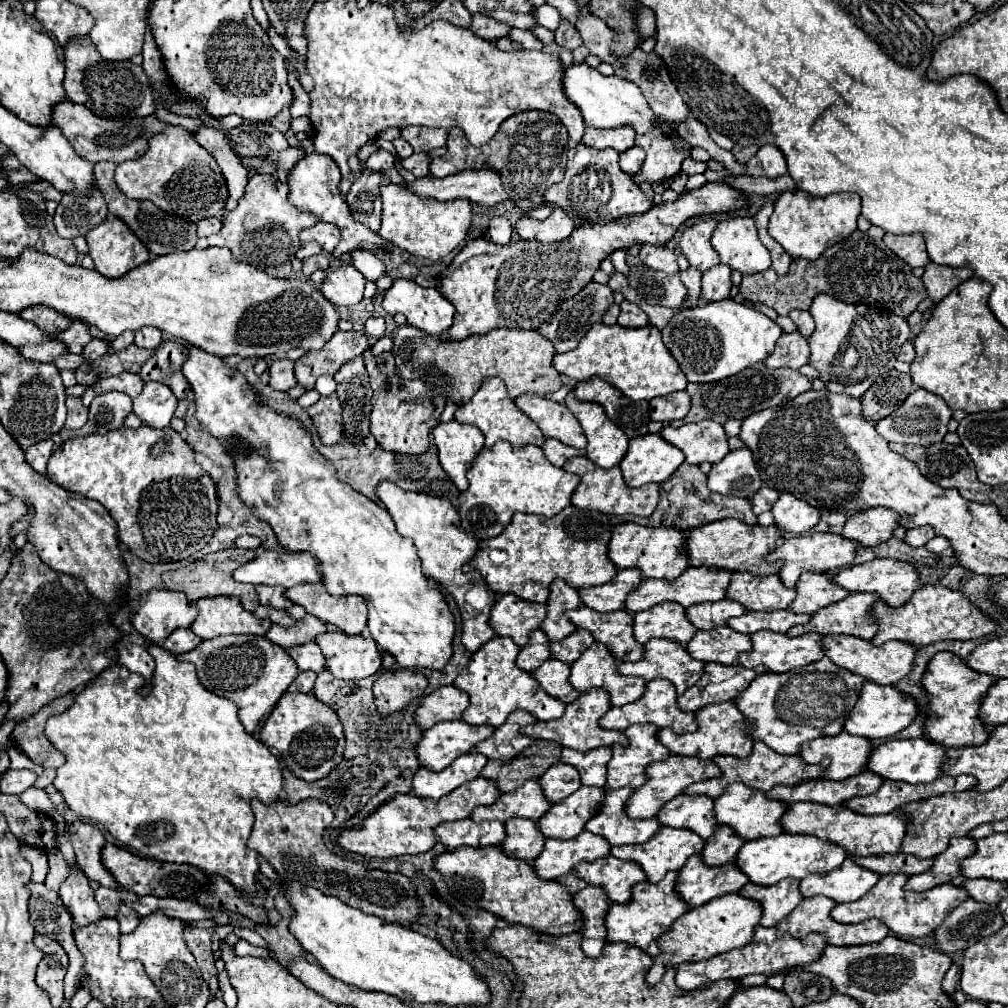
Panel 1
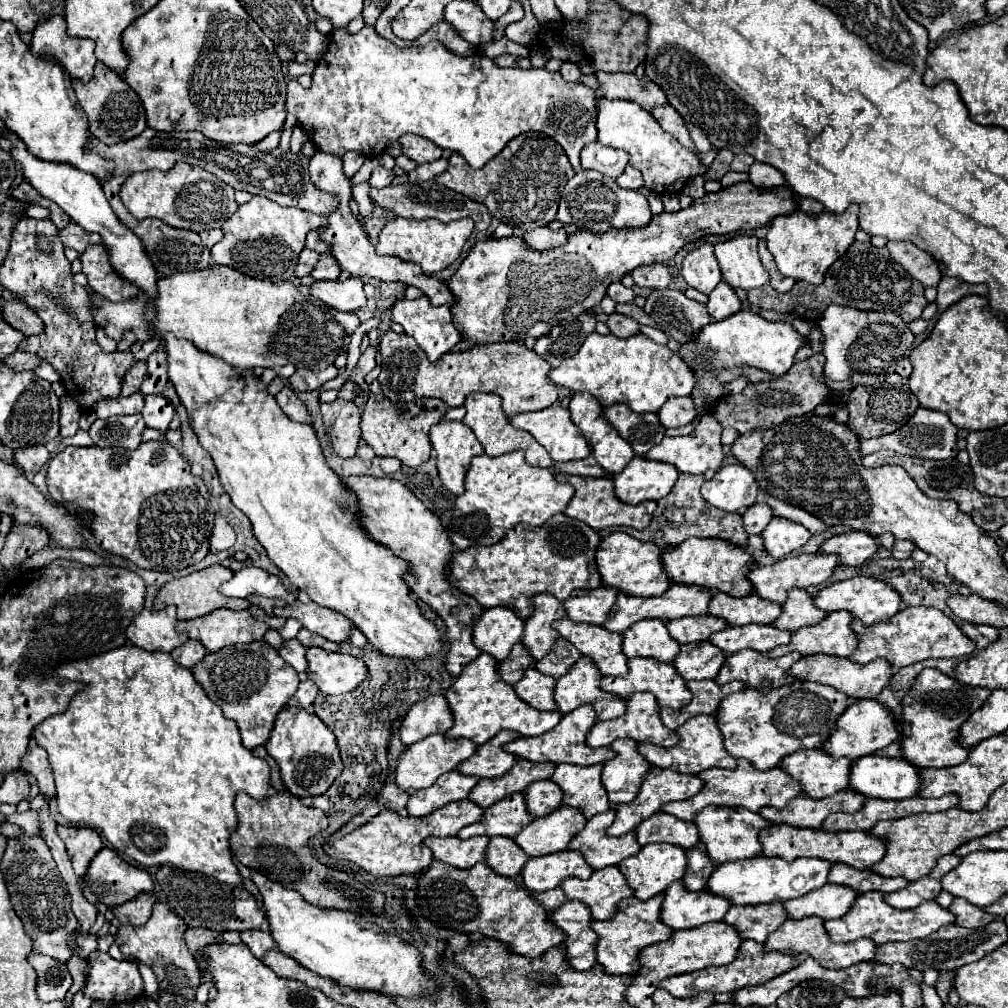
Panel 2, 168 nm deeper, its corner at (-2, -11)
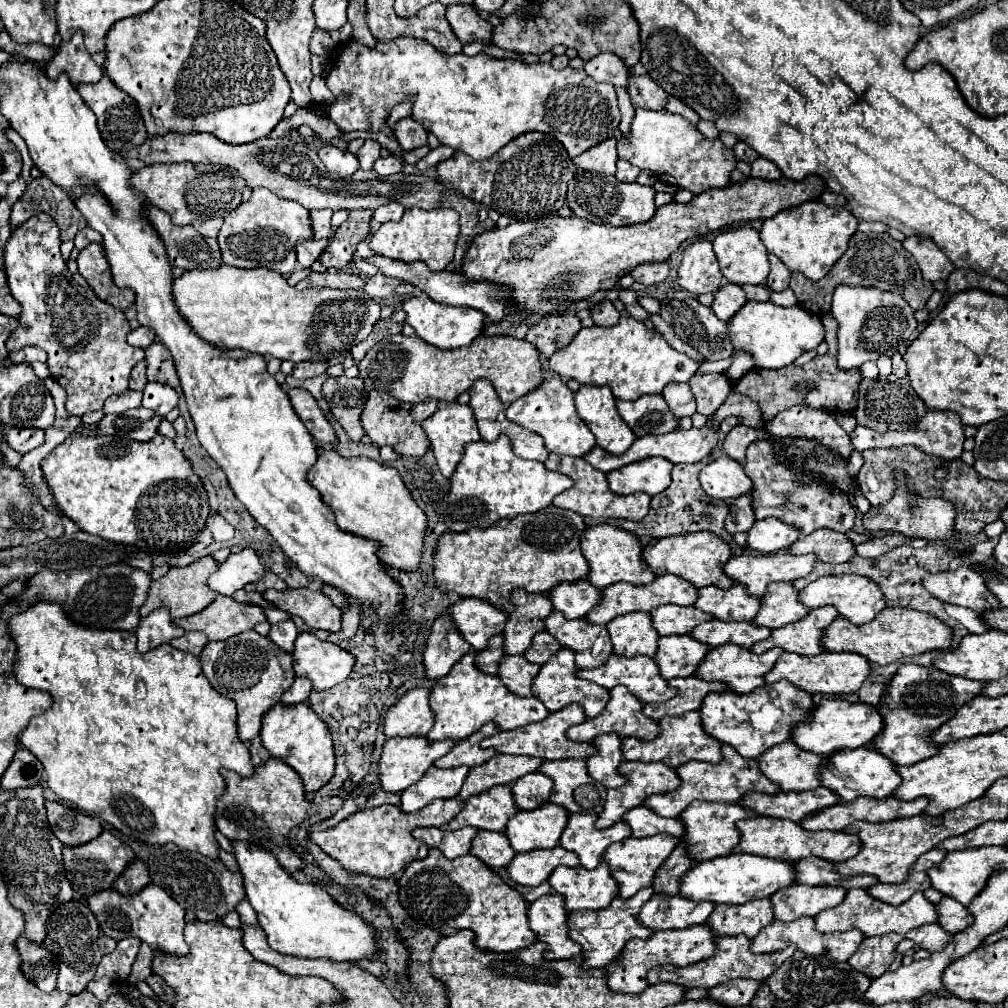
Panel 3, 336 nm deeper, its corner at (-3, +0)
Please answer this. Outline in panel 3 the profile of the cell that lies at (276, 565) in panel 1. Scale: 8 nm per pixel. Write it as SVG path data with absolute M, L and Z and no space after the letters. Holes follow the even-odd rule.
M242 549L240 553L232 553L218 571L208 579L208 585L220 595L234 595L234 591L242 589L246 583L256 583L264 577L264 565L252 549Z

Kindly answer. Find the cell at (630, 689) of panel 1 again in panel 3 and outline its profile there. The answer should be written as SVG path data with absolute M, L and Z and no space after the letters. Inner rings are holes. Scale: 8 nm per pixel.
M560 649L548 663L542 665L540 673L536 675L536 681L532 683L534 695L548 707L548 711L560 711L560 707L566 707L570 703L580 703L584 707L586 717L596 717L608 703L608 691L596 683L588 683L588 679L580 679L576 675L578 667L574 663L574 653L568 649Z

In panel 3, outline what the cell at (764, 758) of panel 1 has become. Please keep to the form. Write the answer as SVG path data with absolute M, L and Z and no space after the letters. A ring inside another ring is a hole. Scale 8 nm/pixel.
M722 745L722 761L712 765L712 763L700 763L700 761L688 761L682 767L676 769L676 773L682 779L682 785L664 795L650 795L644 805L654 809L662 817L678 817L692 801L722 801L722 803L738 803L746 793L760 791L760 793L778 793L780 787L772 783L766 775L762 775L758 767L758 759L744 759L734 747Z

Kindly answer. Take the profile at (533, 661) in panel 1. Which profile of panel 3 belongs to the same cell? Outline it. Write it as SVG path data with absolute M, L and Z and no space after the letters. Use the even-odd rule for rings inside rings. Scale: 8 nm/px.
M494 635L488 641L488 649L480 651L476 655L476 665L480 671L496 675L498 673L498 663L504 657L504 635Z

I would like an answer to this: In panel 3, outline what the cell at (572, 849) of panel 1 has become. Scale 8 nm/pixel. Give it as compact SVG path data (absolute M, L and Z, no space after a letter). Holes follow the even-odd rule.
M562 847L552 849L536 849L528 853L516 853L512 863L508 865L508 875L518 885L540 885L550 877L550 873L558 867L580 867L580 859Z

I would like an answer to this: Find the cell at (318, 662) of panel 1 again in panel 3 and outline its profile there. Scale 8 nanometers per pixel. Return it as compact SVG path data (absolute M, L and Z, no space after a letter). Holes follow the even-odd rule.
M282 621L278 625L272 625L270 633L268 633L268 639L272 639L278 647L282 647L284 651L292 653L292 647L294 647L294 641L296 641L296 625L292 621Z

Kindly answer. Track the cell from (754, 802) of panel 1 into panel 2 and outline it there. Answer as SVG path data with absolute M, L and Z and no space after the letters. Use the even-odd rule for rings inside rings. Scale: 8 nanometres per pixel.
M707 806L699 814L695 814L693 824L699 830L699 840L707 848L707 856L711 858L713 864L725 864L741 858L751 858L759 856L759 830L767 828L769 822L763 820L757 812L751 810L739 810L739 808L717 808L717 806Z

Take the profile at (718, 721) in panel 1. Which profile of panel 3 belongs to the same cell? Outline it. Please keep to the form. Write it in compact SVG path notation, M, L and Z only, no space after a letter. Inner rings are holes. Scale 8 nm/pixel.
M690 711L680 717L662 717L660 719L660 737L654 741L644 741L636 737L624 737L622 739L622 751L628 761L662 761L668 767L680 767L692 759L698 761L708 761L708 763L720 763L722 751L720 751L720 741L714 739L712 735L706 735L702 727L702 719L698 711Z

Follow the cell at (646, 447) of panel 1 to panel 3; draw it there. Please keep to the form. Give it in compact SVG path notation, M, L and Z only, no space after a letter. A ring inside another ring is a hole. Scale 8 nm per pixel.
M648 457L644 461L636 461L622 469L608 473L610 489L618 495L630 493L648 493L650 497L662 493L670 485L672 463L664 457Z

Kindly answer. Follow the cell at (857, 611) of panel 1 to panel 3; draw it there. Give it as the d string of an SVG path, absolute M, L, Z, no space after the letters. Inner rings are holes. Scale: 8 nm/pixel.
M834 607L812 609L804 619L790 623L786 627L774 629L766 641L760 641L750 649L754 653L764 653L772 647L782 647L784 651L798 653L798 655L808 655L808 657L820 655L824 651L824 647L820 645L820 639L828 629L828 623L832 623L832 619L836 617L838 617L838 611Z

